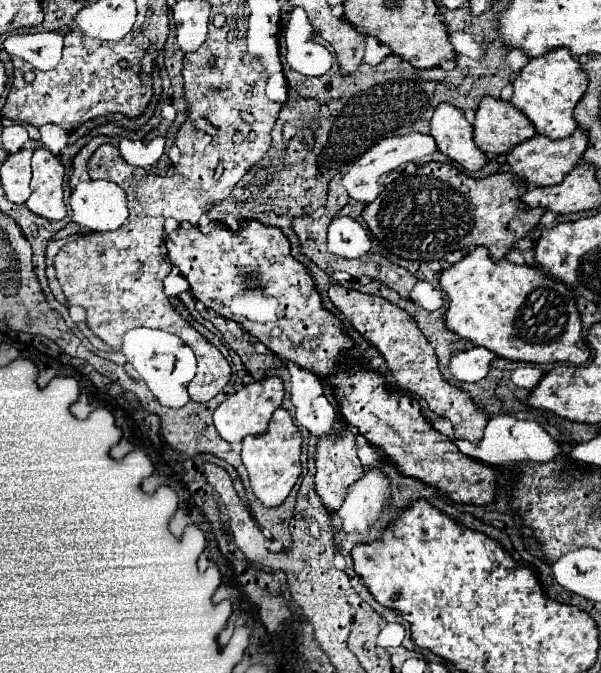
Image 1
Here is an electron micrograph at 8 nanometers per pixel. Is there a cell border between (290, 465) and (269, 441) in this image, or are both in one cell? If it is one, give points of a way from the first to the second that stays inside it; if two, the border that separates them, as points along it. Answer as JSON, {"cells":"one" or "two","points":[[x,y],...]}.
{"cells":"one","points":[[282,452]]}

